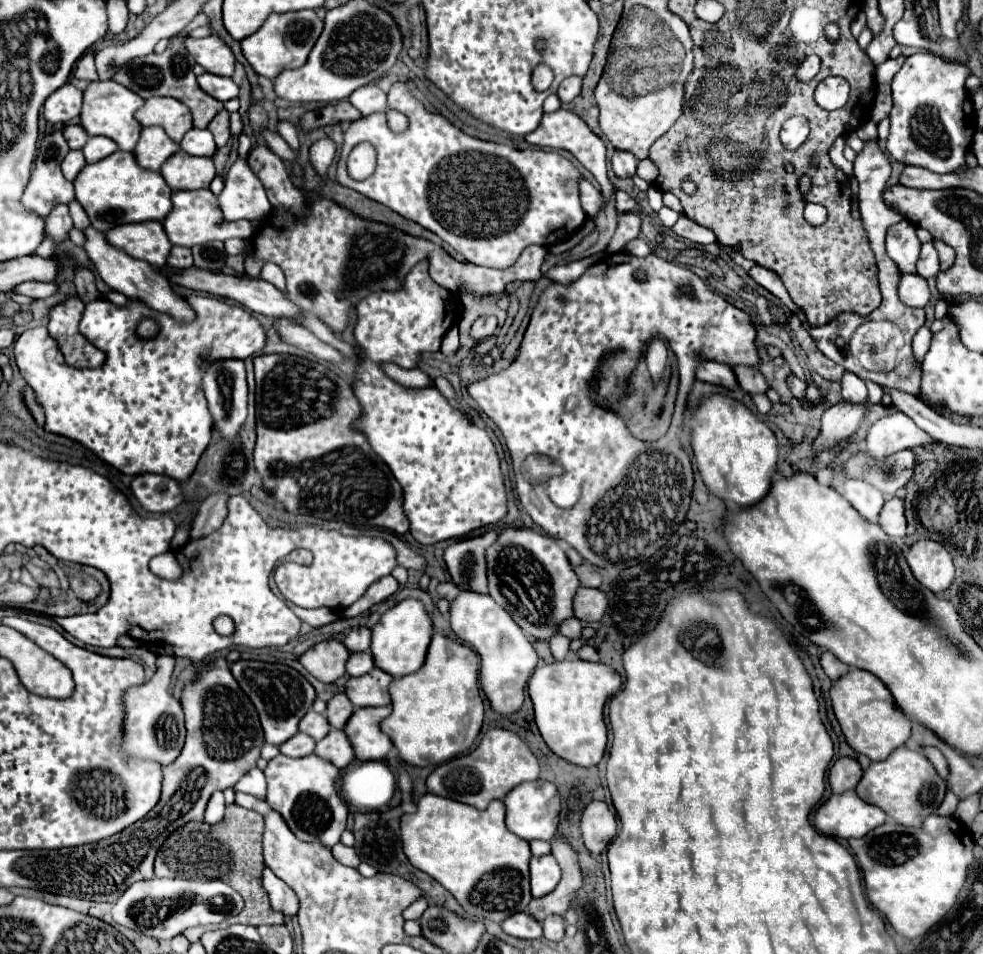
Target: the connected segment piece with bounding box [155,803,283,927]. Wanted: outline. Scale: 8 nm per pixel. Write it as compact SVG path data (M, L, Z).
M237 803L227 805L223 821L209 825L205 821L189 821L181 829L175 829L173 835L165 839L157 857L155 857L155 877L185 877L193 881L221 879L229 887L241 893L245 907L239 913L237 923L245 925L281 925L283 915L273 911L267 899L267 893L261 889L261 835L263 835L263 817L255 811L243 809Z

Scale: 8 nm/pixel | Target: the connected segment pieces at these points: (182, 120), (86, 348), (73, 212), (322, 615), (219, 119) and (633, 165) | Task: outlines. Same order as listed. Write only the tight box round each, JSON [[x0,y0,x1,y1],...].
[[135,97,193,143],[49,297,105,369],[69,201,89,231],[291,607,339,627],[207,109,229,147],[611,151,637,177]]

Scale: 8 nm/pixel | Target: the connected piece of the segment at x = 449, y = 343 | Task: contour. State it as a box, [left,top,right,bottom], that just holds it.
[440,324,459,356]

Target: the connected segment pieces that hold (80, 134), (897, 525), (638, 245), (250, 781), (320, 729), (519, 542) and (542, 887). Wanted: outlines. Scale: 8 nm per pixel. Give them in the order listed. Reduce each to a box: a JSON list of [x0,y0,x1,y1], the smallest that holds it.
[[63,125,89,149],[879,499,907,539],[623,239,649,257],[235,767,265,797],[299,709,331,741],[487,529,583,641],[529,853,561,897]]

